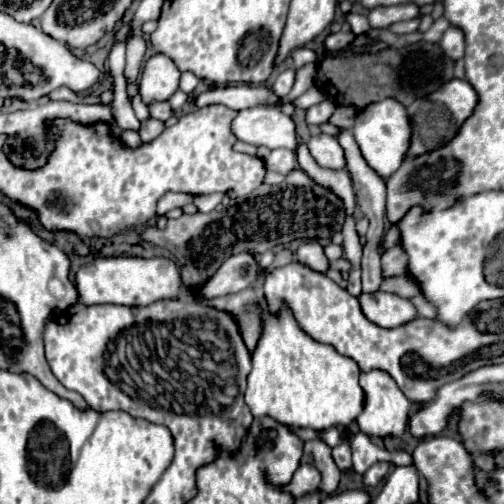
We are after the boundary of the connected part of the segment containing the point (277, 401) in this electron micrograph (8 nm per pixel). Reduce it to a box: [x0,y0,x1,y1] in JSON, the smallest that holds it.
[244,300,364,428]

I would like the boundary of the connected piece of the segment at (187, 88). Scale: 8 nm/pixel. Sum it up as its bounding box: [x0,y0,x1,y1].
[180,72,198,94]

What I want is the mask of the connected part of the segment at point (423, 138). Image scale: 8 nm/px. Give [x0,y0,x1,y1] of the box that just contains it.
[406,78,478,158]

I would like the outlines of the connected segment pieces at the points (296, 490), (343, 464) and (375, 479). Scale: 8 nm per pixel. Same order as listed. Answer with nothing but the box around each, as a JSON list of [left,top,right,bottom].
[[286,464,320,498],[332,442,352,472],[364,462,388,486]]

